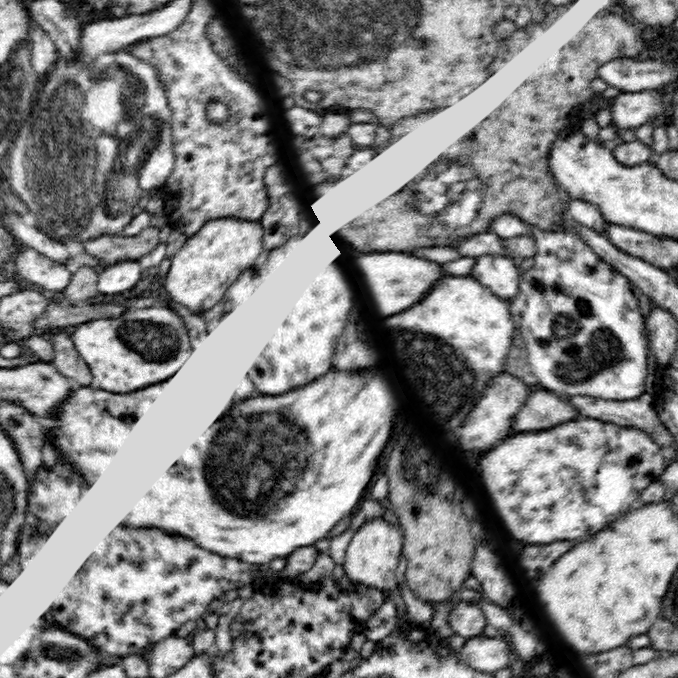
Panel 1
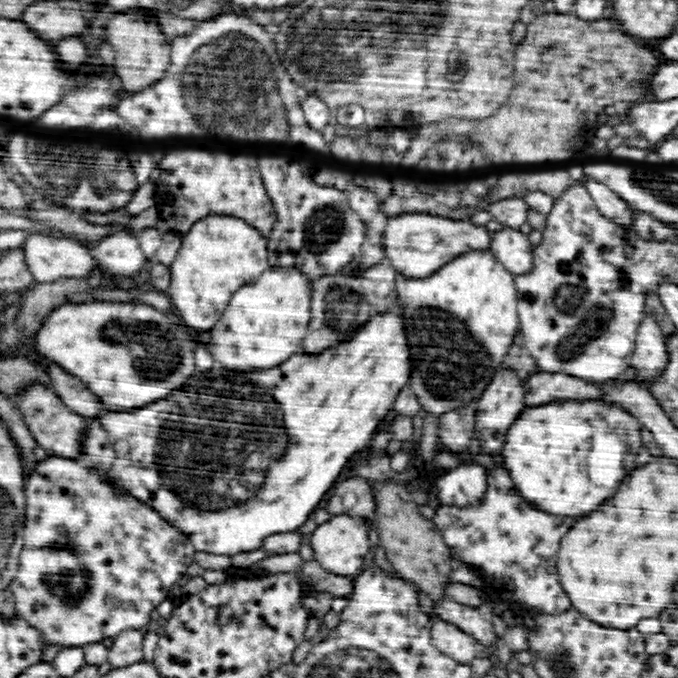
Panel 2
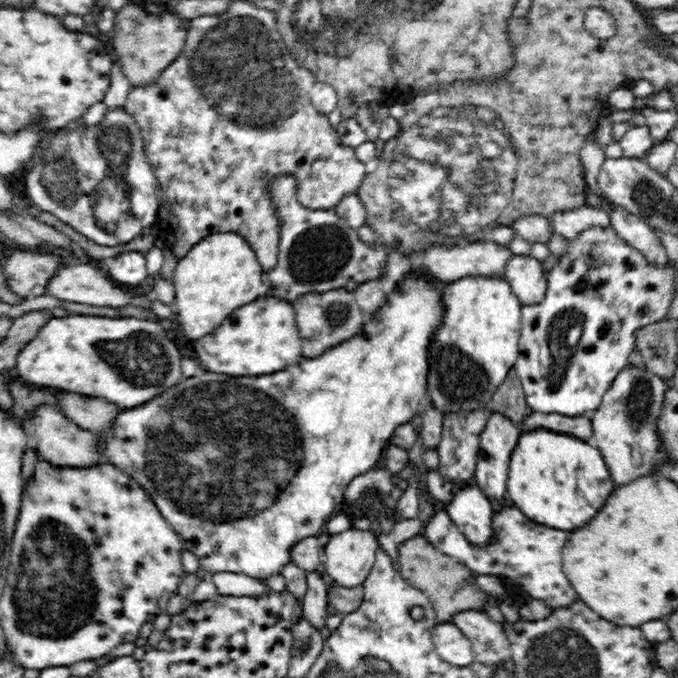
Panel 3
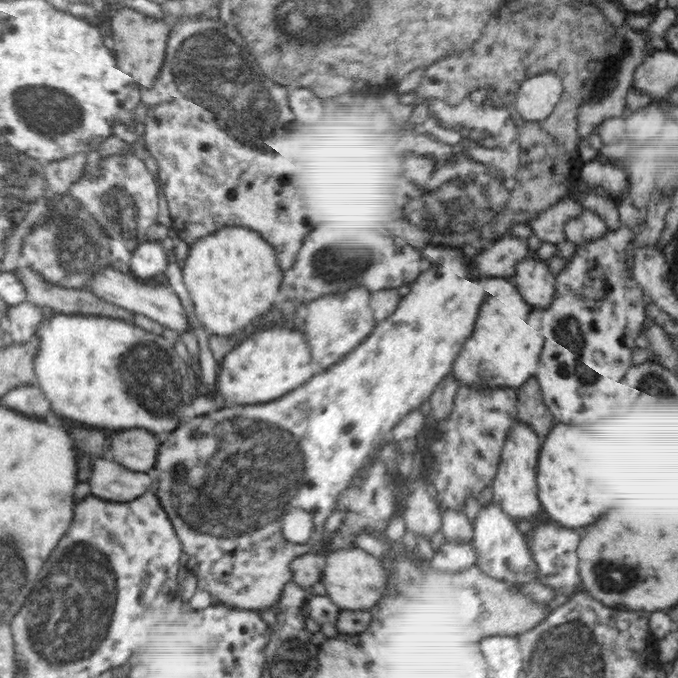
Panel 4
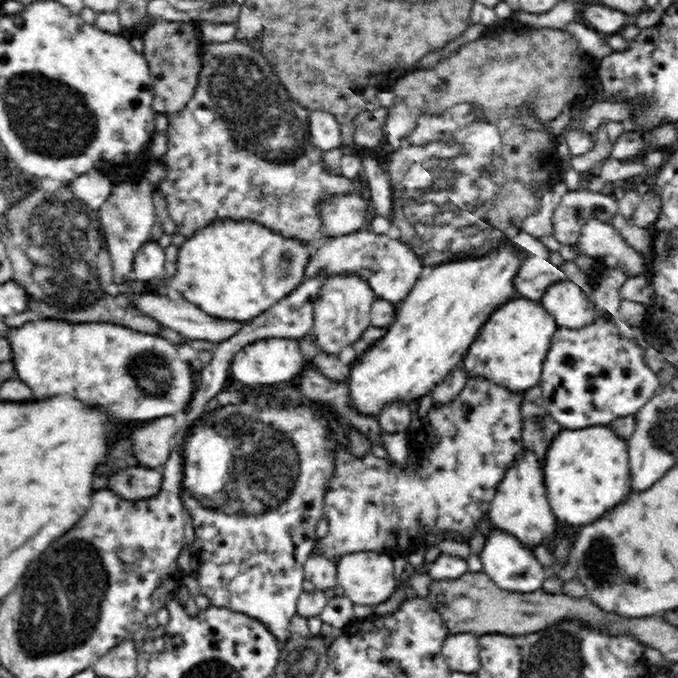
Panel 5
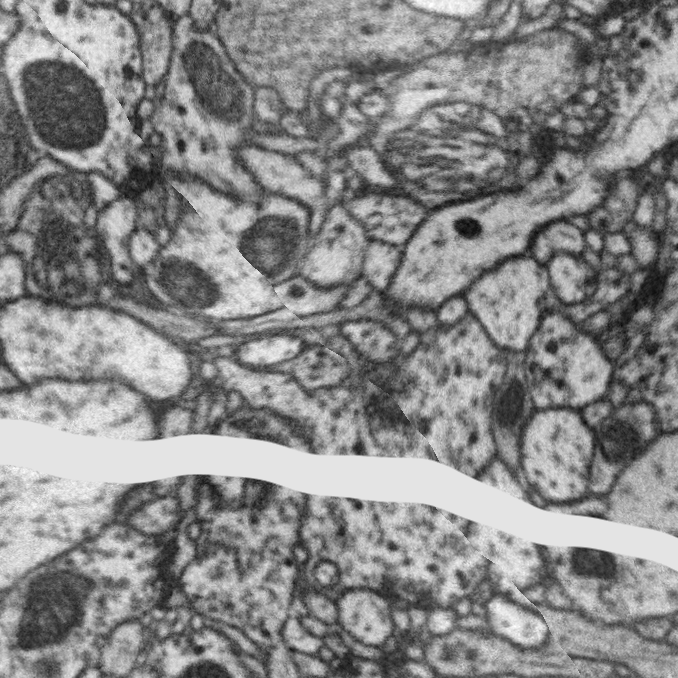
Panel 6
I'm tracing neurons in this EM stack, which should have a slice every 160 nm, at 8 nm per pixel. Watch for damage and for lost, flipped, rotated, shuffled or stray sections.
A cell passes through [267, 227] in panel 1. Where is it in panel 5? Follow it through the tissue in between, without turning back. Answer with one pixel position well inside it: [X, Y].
[391, 268]

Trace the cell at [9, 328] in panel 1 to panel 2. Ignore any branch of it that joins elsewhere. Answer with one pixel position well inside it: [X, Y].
[11, 274]

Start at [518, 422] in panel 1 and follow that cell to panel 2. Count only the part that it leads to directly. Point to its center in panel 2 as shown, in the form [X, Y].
[543, 386]

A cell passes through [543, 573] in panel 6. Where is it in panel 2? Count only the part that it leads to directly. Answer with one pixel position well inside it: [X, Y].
[504, 399]

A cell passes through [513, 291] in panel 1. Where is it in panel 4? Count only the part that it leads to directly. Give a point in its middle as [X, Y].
[536, 280]

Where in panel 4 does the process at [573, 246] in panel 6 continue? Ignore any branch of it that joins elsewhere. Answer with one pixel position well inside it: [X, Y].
[500, 262]

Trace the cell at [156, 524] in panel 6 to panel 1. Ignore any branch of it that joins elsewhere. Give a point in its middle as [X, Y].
[35, 385]

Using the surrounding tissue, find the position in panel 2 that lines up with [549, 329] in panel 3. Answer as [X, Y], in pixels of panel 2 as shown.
[557, 305]

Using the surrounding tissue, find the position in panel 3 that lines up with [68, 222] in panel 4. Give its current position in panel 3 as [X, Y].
[57, 234]

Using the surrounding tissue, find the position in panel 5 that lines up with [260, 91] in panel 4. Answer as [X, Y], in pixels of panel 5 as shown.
[287, 103]

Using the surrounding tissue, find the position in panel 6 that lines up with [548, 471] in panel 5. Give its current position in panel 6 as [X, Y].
[515, 447]

